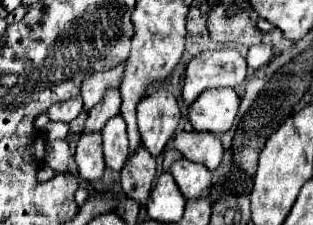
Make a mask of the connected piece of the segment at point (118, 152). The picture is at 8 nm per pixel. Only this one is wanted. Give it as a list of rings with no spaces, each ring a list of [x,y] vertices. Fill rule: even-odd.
[[[122,115],[112,117],[100,133],[102,133],[102,149],[104,149],[106,167],[120,171],[128,157],[128,137],[126,137],[126,123]]]

